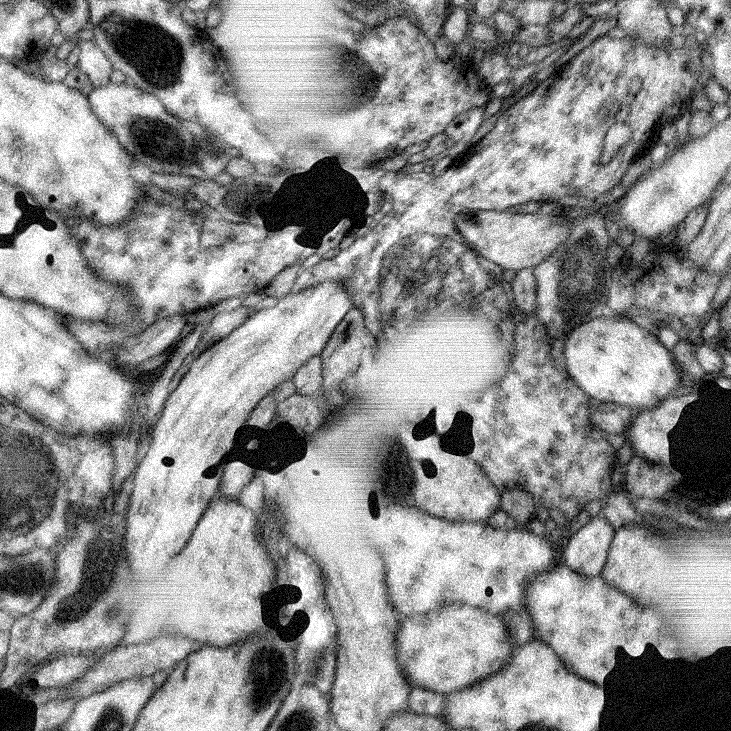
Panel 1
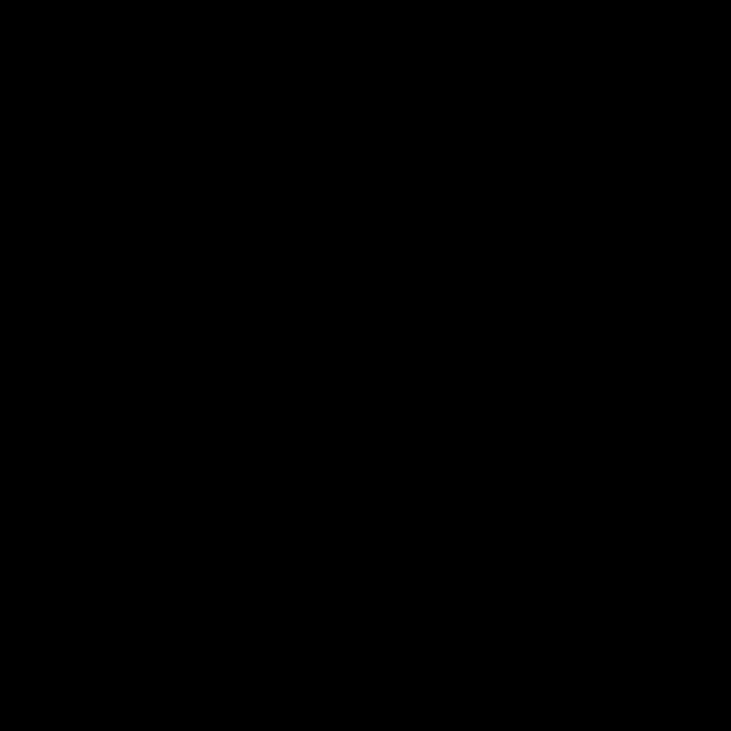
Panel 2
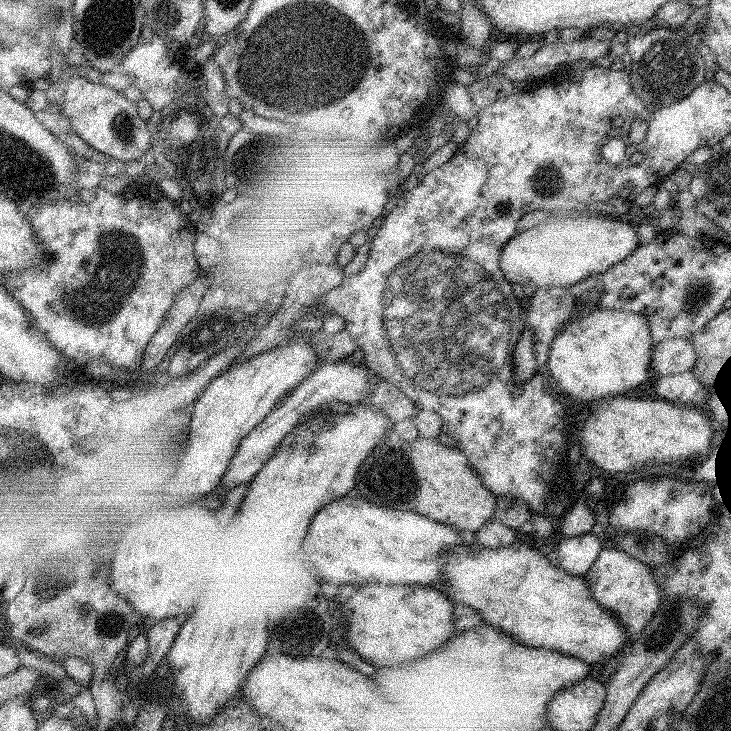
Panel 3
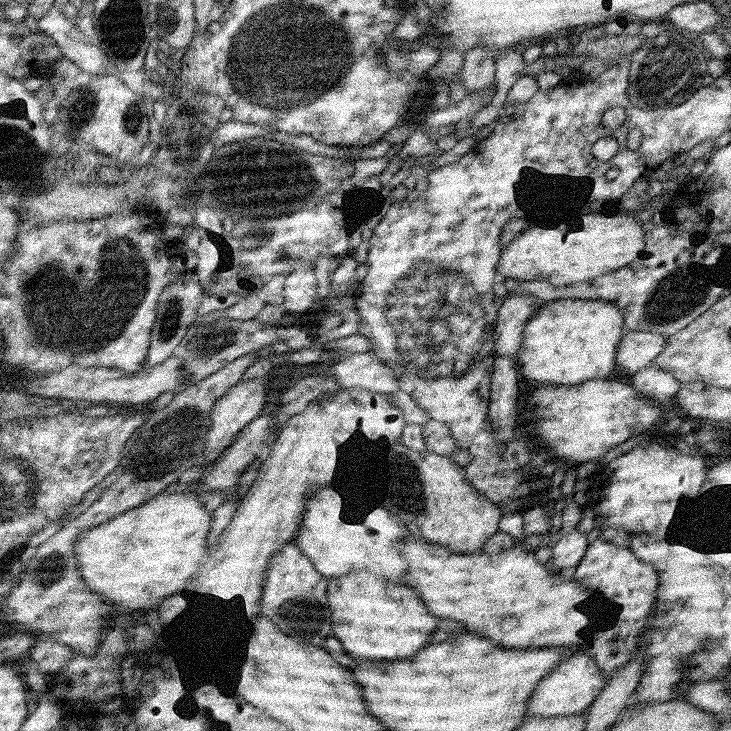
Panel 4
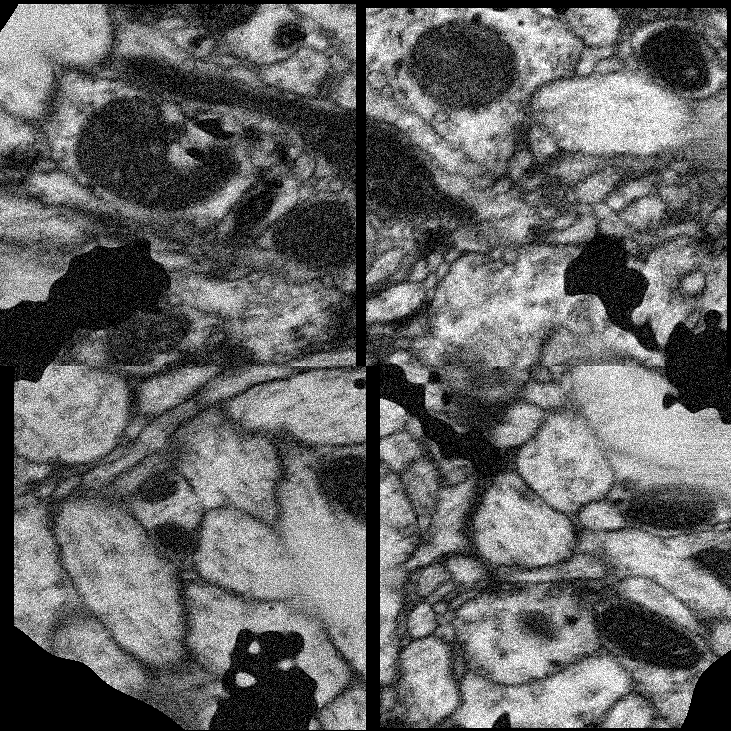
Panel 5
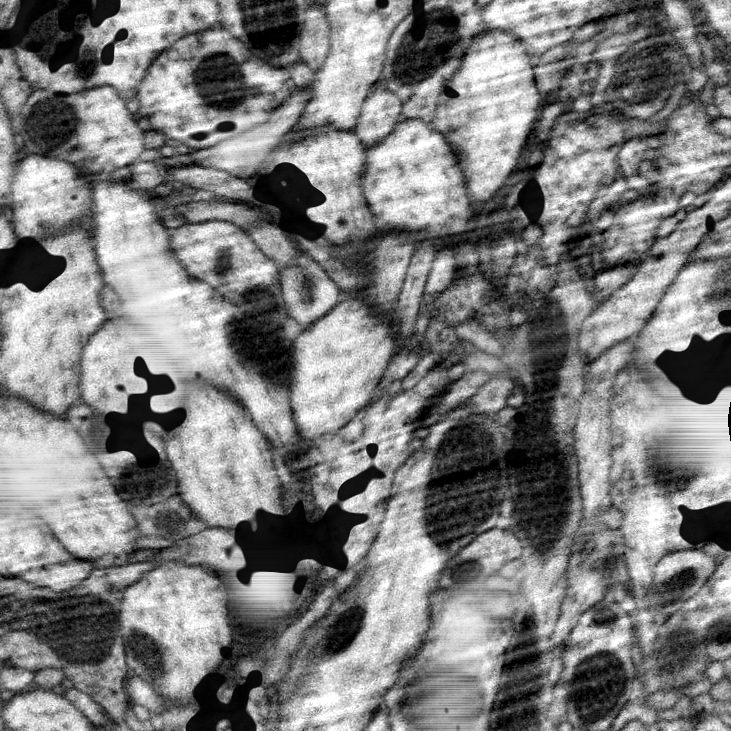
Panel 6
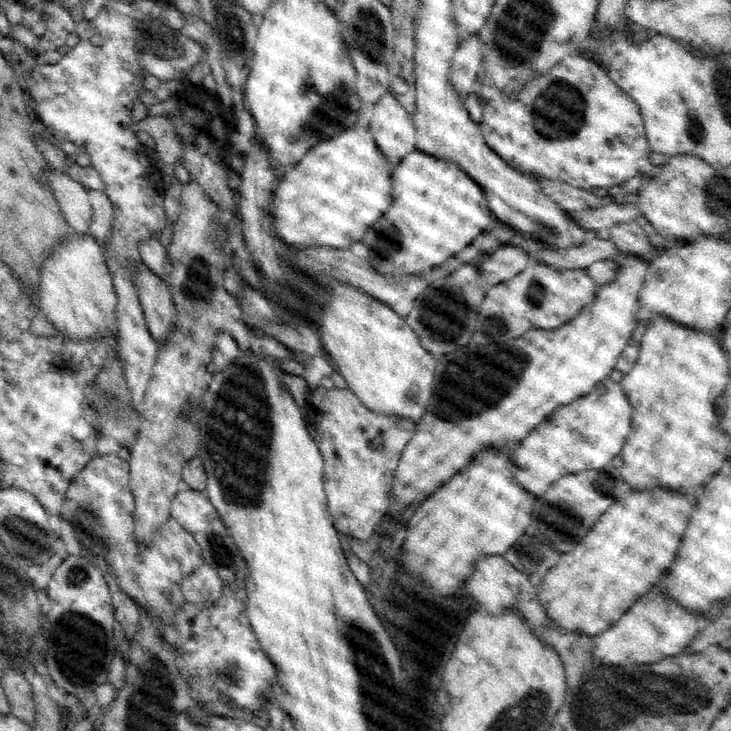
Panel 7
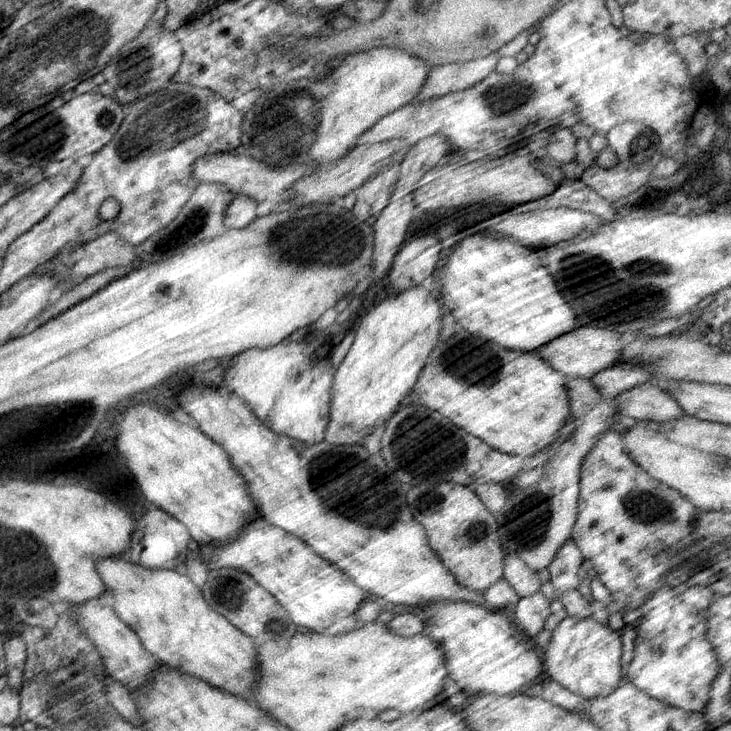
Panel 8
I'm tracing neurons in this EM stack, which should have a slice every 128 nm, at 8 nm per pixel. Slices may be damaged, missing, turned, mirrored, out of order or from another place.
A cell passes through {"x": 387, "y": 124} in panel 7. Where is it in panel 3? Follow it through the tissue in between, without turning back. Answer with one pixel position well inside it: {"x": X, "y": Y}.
{"x": 670, "y": 357}

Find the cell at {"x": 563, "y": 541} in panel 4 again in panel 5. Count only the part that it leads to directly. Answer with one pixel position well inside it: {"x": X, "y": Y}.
{"x": 420, "y": 622}

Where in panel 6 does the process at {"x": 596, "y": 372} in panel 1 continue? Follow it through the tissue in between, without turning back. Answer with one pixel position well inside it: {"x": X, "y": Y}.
{"x": 412, "y": 184}

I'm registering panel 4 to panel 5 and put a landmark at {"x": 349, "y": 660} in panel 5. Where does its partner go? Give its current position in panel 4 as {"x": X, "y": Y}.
{"x": 511, "y": 648}

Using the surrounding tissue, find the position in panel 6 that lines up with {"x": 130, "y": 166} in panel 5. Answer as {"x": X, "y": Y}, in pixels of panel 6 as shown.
{"x": 428, "y": 677}

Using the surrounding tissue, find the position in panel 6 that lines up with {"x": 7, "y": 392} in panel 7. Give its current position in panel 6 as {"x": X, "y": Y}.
{"x": 716, "y": 472}

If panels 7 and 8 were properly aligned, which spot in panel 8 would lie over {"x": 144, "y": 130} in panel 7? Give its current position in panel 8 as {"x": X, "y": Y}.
{"x": 562, "y": 116}

